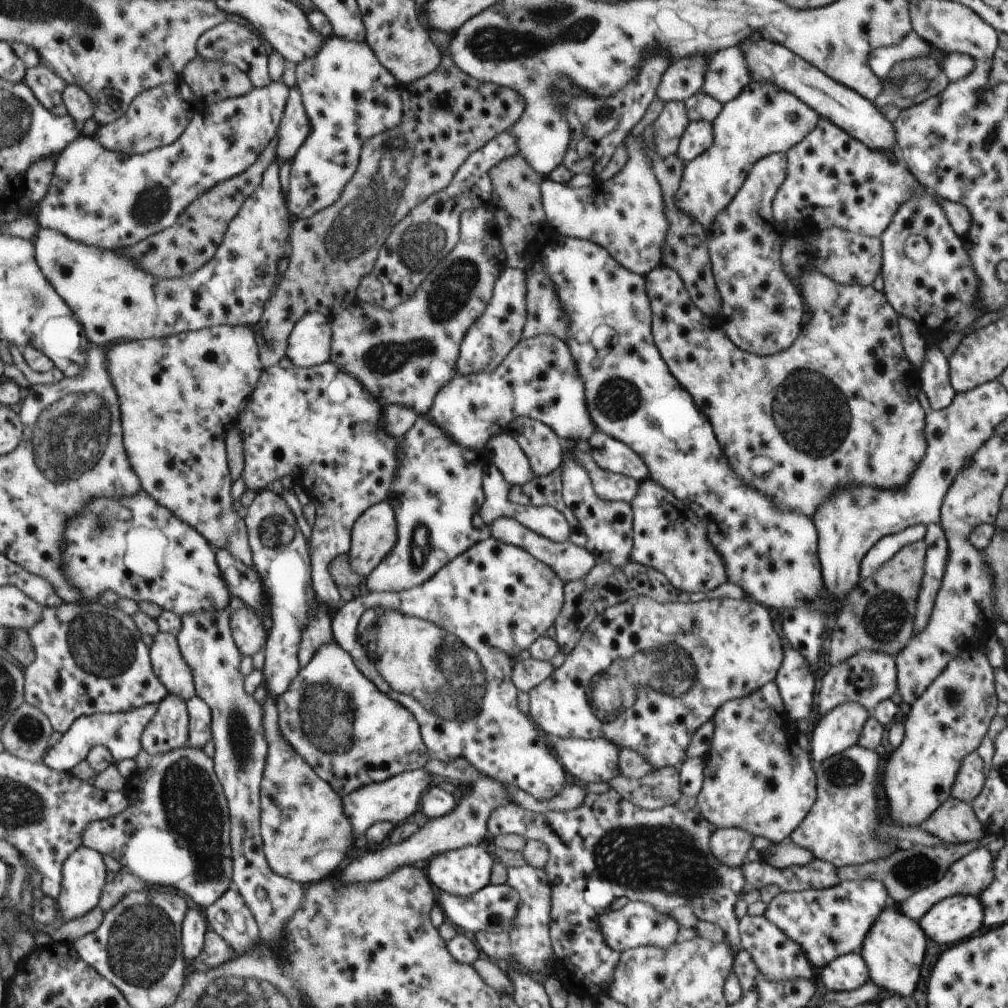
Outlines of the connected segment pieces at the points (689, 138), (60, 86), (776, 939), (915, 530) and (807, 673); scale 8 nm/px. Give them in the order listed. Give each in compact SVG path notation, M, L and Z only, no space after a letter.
M691 121L682 140L677 156L684 164L703 155L714 142L713 125L709 121Z
M44 64L32 68L28 70L27 79L24 82L32 88L38 100L50 109L55 116L70 115L63 96L69 85L54 69Z
M746 915L740 924L740 941L742 949L751 954L758 970L768 981L785 982L793 979L811 980L813 970L802 948L788 939L772 922L764 916Z
M918 524L903 531L886 535L876 543L863 559L860 568L860 578L870 578L879 568L898 552L902 547L922 541L926 536L926 524Z
M773 616L773 626L784 650L783 662L778 669L779 675L774 682L782 691L783 704L790 714L790 720L798 724L799 721L807 720L812 712L815 678L802 654L790 647L788 638L784 636L782 624L775 616Z

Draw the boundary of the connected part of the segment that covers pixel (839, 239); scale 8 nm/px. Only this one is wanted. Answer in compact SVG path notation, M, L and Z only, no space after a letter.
M826 228L815 235L813 242L808 242L805 235L787 235L780 250L780 260L786 276L792 278L798 286L796 278L804 274L804 268L816 268L818 272L823 272L824 276L831 277L840 284L862 284L872 285L876 276L880 274L882 262L882 248L880 248L880 238L870 238L868 235L848 232L846 228Z

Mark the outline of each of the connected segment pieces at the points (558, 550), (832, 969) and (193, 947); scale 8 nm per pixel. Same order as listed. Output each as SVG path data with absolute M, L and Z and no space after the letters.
M530 530L530 554L542 561L570 583L582 578L596 566L595 554L584 547L575 546L570 540L556 543Z
M849 953L822 968L820 978L828 991L851 992L861 988L868 980L869 970L863 956Z
M193 906L183 925L184 955L195 962L205 950L207 932L210 930L204 910Z

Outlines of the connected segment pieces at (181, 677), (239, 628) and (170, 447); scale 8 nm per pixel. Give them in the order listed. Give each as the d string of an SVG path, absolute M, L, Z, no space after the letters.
M160 632L151 648L151 658L155 672L171 695L181 697L188 704L198 695L194 669L183 656L178 637Z
M245 607L232 614L231 626L235 632L235 642L244 657L256 656L262 646L267 647L270 630L266 631L263 618L251 607Z
M221 325L162 339L118 342L109 346L108 369L112 379L115 381L115 386L121 399L127 452L131 458L132 467L139 474L140 480L143 481L144 491L154 497L164 507L170 508L177 518L179 517L183 522L189 523L193 528L198 529L217 550L227 549L234 557L238 557L246 565L255 567L255 552L251 544L249 527L242 511L236 510L236 500L234 500L234 494L232 494L234 492L232 488L234 488L235 478L231 470L231 458L227 450L229 435L237 426L245 403L251 399L266 370L263 358L260 357L259 342L254 332L254 327Z

